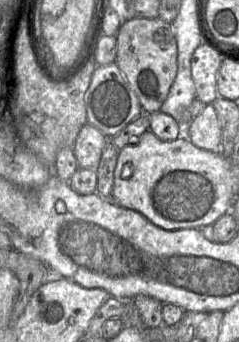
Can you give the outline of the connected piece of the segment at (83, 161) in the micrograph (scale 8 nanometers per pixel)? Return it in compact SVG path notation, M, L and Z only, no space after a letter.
M86 123L81 128L73 146L78 167L97 170L108 139L99 129Z

